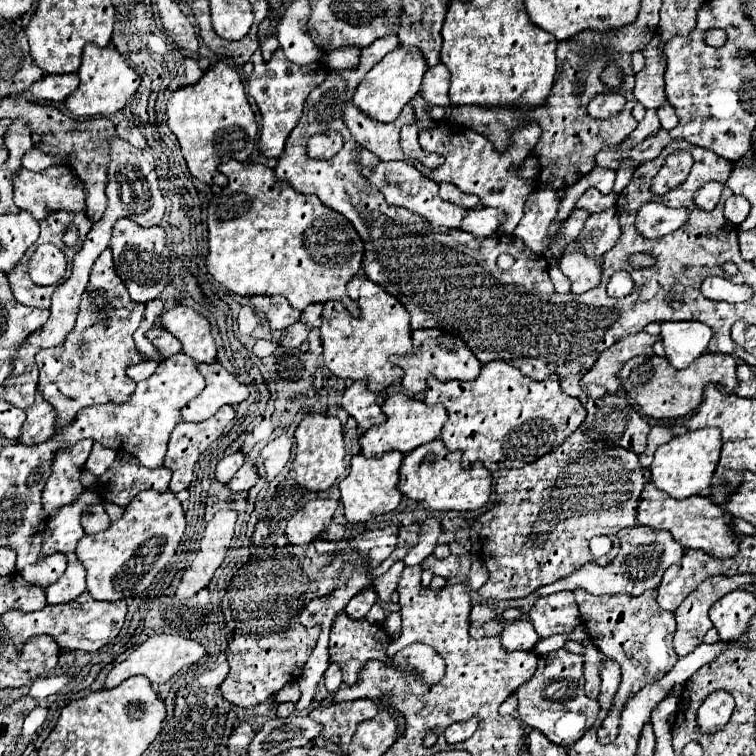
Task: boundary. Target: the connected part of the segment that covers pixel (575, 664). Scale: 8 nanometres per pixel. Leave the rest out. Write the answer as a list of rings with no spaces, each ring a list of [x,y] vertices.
[[[557,649],[553,653],[539,655],[535,675],[515,691],[519,699],[519,719],[529,727],[539,729],[549,741],[563,747],[569,747],[579,737],[583,737],[583,733],[591,729],[591,725],[595,725],[595,719],[599,715],[597,699],[589,699],[583,689],[583,661],[583,655],[575,655],[567,649]]]

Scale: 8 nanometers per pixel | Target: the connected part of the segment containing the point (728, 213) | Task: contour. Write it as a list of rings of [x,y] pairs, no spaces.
[[[733,195],[725,201],[725,217],[727,221],[731,221],[733,225],[739,227],[739,223],[745,221],[745,217],[749,215],[749,203],[745,197],[739,197],[739,195]]]

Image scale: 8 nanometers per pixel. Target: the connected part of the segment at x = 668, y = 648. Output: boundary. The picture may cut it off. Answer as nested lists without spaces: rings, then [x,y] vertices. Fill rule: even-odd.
[[[585,589],[573,591],[575,601],[579,605],[581,621],[593,641],[609,659],[617,661],[621,667],[623,681],[619,691],[615,693],[613,707],[605,717],[601,729],[597,731],[601,743],[611,743],[617,737],[619,729],[619,713],[625,701],[637,693],[643,685],[661,679],[677,661],[673,651],[673,633],[675,633],[675,617],[673,613],[663,611],[657,605],[657,591],[645,591],[639,597],[631,595],[591,595]]]

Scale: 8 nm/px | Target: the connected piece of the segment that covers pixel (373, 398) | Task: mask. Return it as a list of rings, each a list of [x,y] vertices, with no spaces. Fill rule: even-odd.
[[[353,381],[351,387],[345,389],[341,405],[359,423],[363,431],[385,421],[385,413],[379,405],[379,395],[371,393],[365,381]]]

